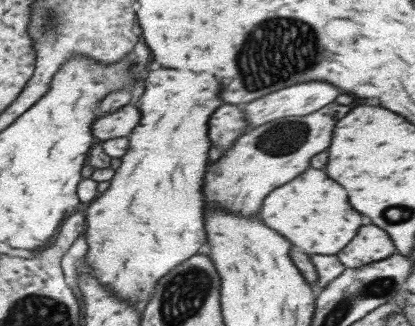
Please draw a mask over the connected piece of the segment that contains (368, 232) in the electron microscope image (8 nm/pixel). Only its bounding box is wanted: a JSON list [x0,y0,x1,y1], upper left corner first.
[337,225,395,269]

